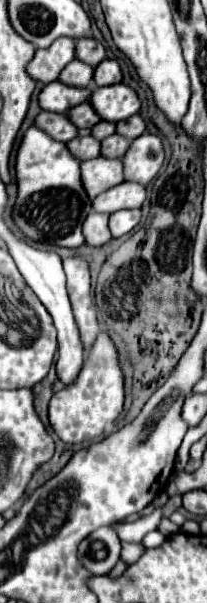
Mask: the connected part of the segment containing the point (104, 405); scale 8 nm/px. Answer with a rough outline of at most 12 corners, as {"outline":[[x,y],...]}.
{"outline":[[101,333],[75,383],[53,395],[65,443],[91,441],[121,415],[117,351]]}

